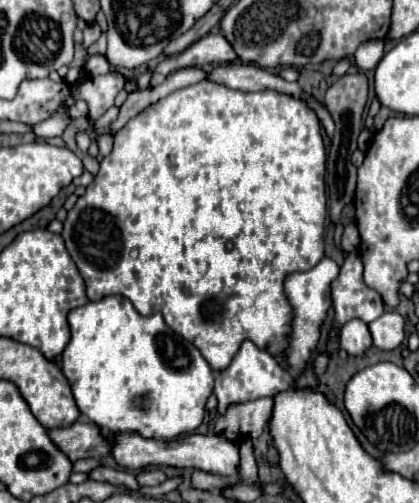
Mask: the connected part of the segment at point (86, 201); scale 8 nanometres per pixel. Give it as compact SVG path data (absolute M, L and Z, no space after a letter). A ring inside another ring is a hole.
M201 80L193 86L173 90L169 96L147 106L141 114L137 114L121 130L117 130L113 138L115 138L115 144L111 154L101 160L101 168L93 184L87 186L87 192L77 200L73 210L69 210L67 220L63 224L63 234L61 234L73 262L77 264L87 284L88 299L101 300L111 294L121 294L133 302L139 314L147 316L159 310L165 322L177 334L183 334L201 350L203 358L209 362L213 370L227 368L245 338L253 340L259 348L265 348L277 358L281 358L283 354L281 350L285 348L285 336L291 330L289 328L291 306L283 292L283 280L287 278L287 274L313 268L323 258L323 232L325 232L327 219L325 194L327 155L323 136L321 136L321 124L315 110L311 110L303 98L279 94L275 90L241 92L241 90L231 90L223 84ZM227 240L233 244L231 250L225 248ZM133 248L139 250L137 260L129 256Z

